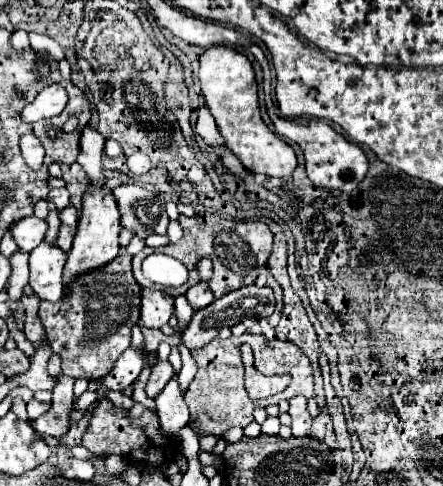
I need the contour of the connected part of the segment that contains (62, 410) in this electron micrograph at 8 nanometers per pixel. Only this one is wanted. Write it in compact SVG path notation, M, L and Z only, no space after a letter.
M52 396L50 412L32 420L32 428L42 436L62 438L68 432L68 412L70 412L70 408L72 408L72 402L66 402L60 396Z

